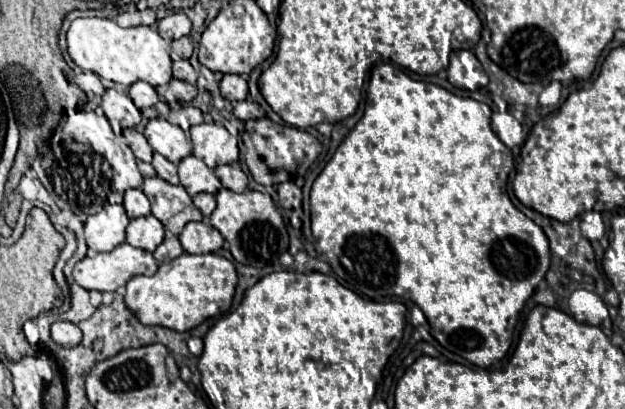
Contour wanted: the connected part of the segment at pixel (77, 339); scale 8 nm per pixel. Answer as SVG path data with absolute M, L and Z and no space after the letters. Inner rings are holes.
M55 321L51 325L51 337L61 347L77 347L81 343L81 339L83 339L83 333L79 331L79 327L75 323Z

